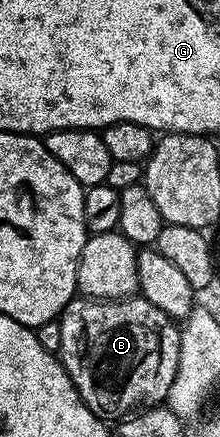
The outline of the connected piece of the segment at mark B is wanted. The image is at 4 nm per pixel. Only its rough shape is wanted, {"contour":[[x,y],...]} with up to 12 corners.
{"contour":[[144,296],[74,298],[59,359],[97,416],[166,399],[181,329]]}

